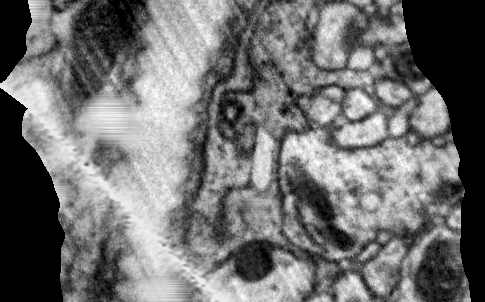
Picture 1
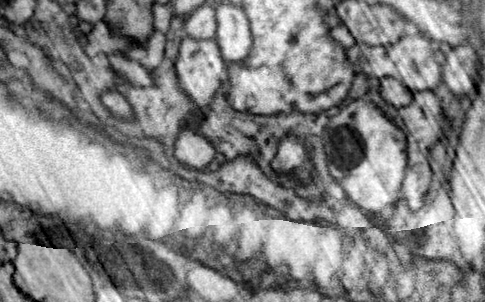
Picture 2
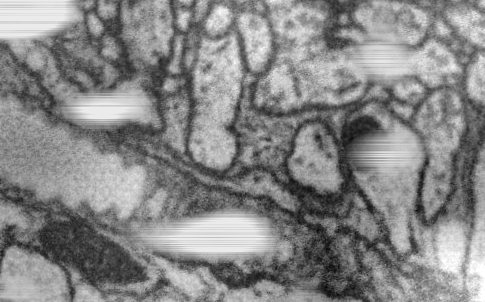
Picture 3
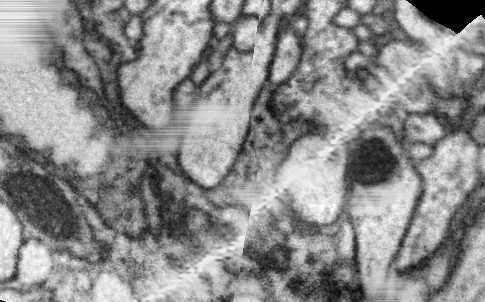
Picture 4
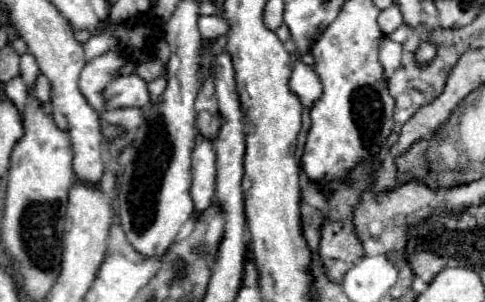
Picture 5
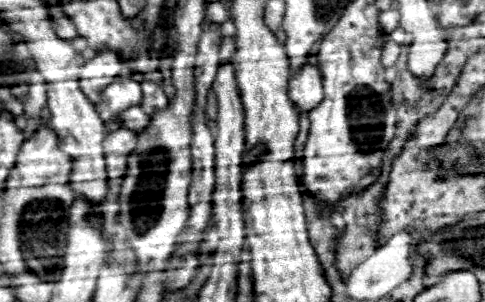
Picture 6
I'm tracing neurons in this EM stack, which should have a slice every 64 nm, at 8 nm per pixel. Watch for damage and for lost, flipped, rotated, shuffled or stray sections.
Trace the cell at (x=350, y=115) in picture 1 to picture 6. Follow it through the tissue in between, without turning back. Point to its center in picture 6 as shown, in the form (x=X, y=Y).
(x=273, y=12)

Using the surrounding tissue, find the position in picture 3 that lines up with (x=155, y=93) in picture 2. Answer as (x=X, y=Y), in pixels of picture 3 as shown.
(x=173, y=92)

